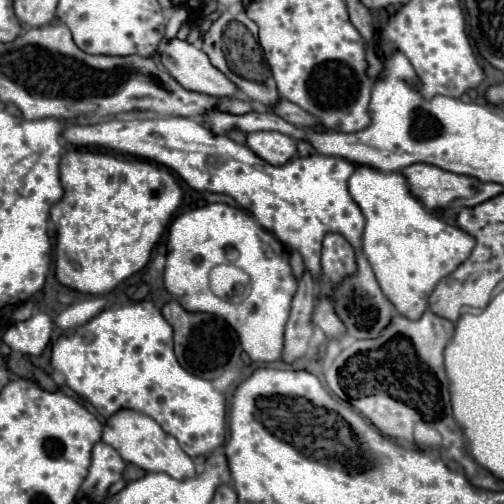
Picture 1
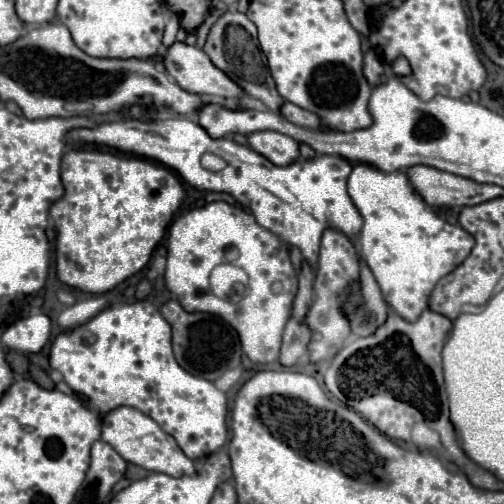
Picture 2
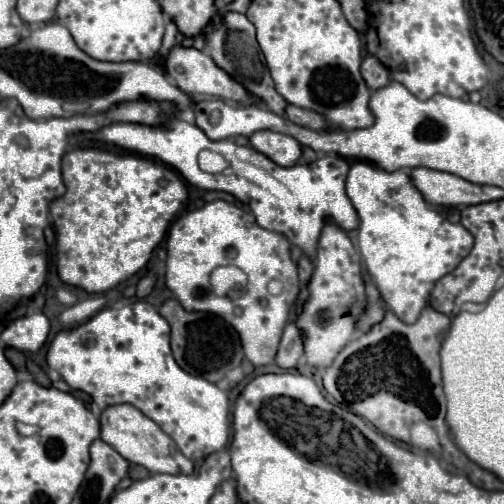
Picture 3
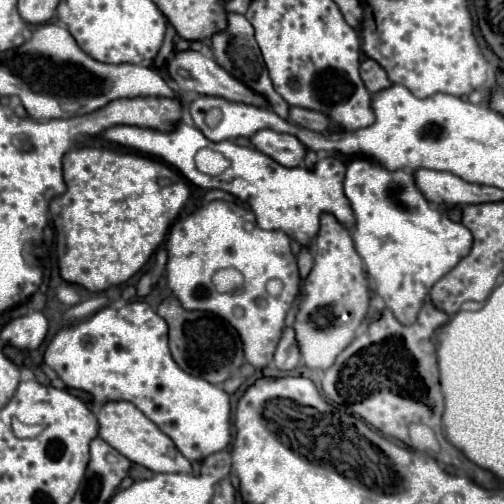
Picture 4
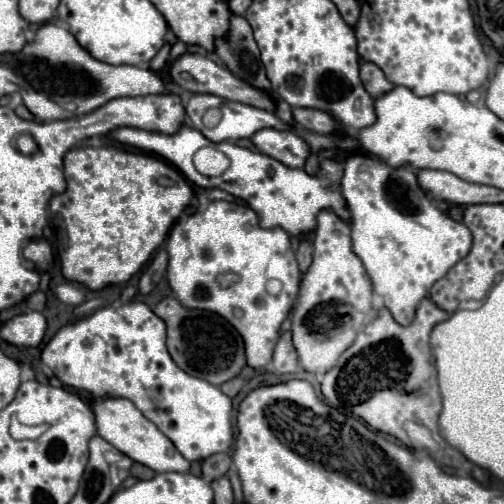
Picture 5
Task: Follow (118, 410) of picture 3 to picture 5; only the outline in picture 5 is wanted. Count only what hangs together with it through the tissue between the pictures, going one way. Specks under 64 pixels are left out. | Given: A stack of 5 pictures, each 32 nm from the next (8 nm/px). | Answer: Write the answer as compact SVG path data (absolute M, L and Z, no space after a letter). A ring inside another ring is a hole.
M106 396L106 398L94 398L90 406L96 416L98 434L104 440L108 440L112 446L116 446L122 454L152 468L154 472L186 472L190 468L190 462L184 460L184 456L180 456L174 444L148 418L144 418L142 412L130 400Z

